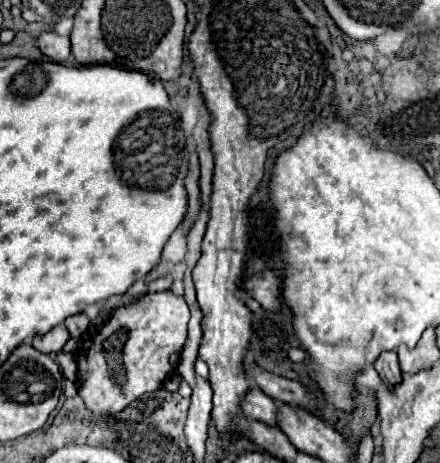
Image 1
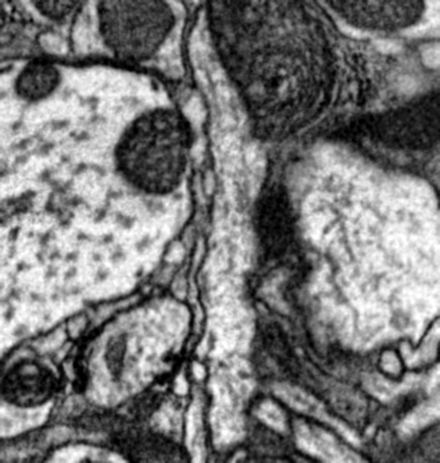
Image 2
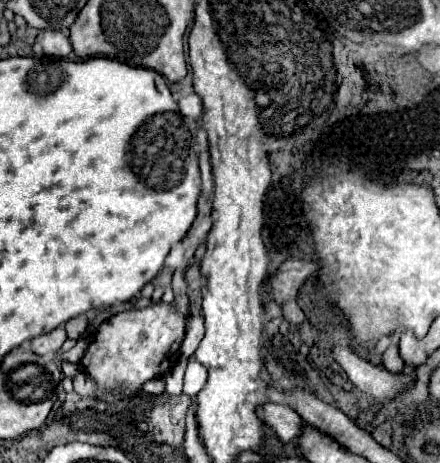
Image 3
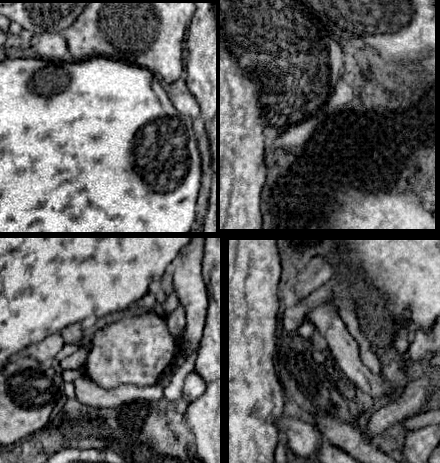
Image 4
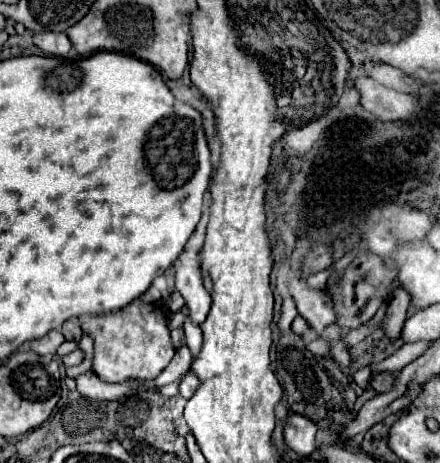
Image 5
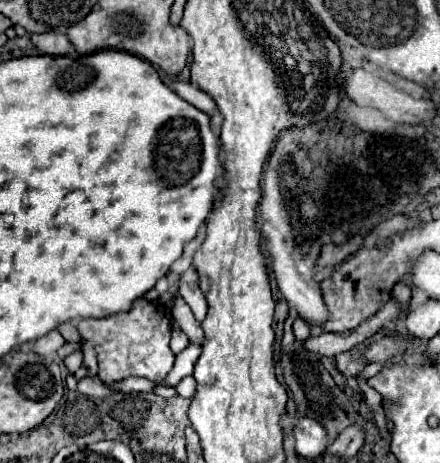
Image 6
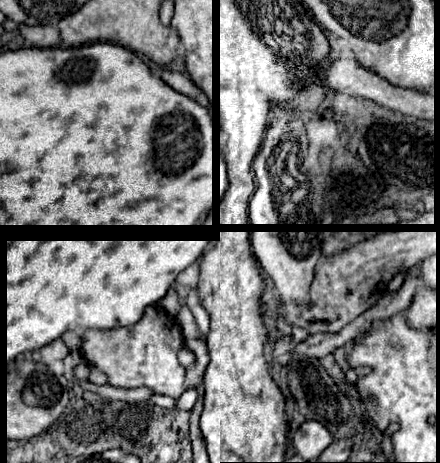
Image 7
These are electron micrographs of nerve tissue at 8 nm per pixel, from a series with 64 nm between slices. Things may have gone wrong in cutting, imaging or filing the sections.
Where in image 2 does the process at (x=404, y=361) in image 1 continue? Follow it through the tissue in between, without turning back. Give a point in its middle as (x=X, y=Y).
(x=414, y=357)

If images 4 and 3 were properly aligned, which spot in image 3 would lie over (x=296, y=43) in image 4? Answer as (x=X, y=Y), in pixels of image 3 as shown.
(x=302, y=46)

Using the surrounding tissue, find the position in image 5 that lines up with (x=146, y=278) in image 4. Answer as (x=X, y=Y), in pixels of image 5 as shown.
(x=147, y=272)

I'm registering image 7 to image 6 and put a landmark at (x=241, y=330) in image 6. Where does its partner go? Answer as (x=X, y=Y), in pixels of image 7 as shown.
(x=237, y=328)

